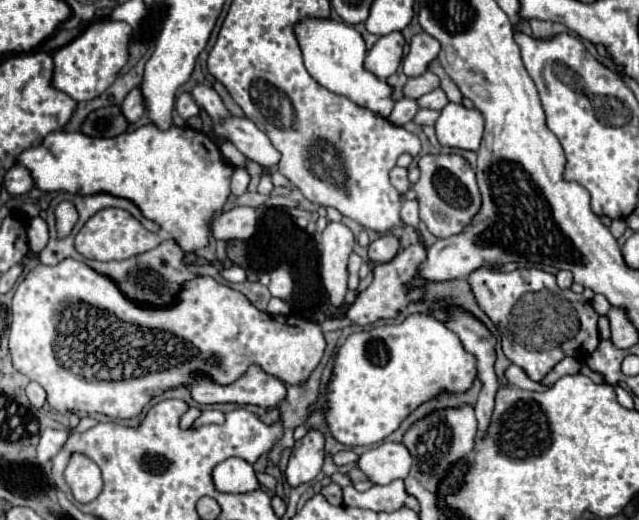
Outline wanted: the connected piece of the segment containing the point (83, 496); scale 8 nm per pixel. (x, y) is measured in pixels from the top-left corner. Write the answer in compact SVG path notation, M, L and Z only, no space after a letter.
M83 455L83 477L73 477L71 489L75 501L79 503L91 503L103 489L101 469L87 455Z

